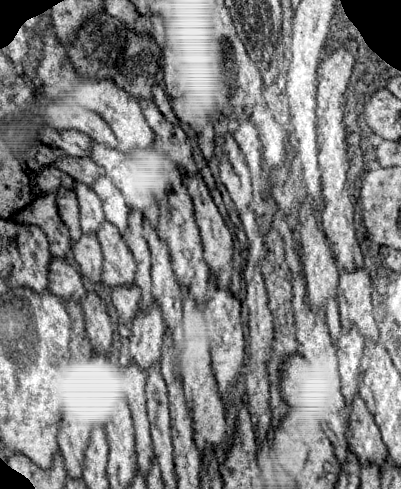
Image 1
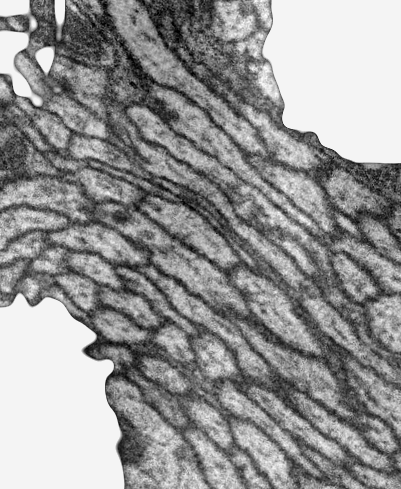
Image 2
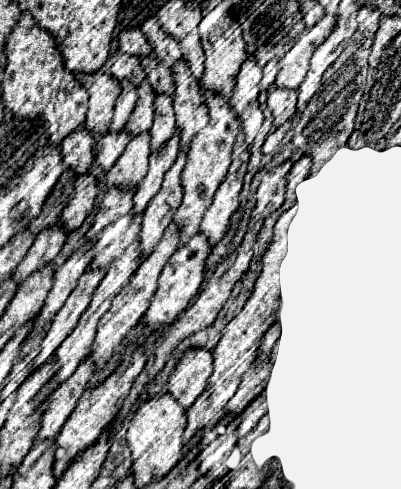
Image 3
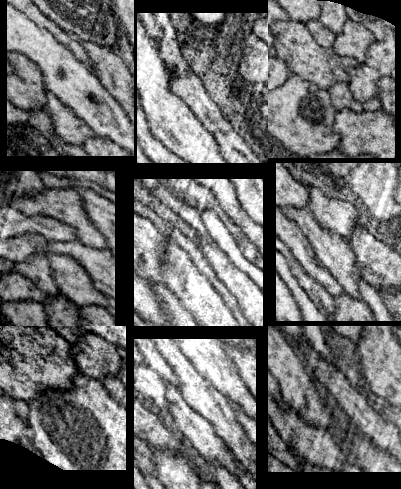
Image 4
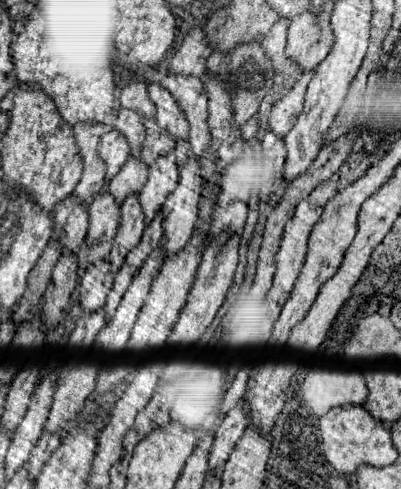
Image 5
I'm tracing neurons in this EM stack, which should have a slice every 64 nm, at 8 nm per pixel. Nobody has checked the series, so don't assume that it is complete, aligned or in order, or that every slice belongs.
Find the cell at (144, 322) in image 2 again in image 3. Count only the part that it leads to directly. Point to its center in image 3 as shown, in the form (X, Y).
(128, 173)

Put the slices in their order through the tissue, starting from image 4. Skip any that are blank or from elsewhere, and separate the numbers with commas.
4, 5, 2, 1, 3

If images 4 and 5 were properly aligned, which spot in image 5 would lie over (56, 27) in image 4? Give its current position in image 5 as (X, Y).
(369, 64)

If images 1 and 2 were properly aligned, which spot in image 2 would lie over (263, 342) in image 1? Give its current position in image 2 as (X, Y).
(291, 270)

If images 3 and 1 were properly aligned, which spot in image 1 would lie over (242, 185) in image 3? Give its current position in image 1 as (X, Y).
(210, 194)

